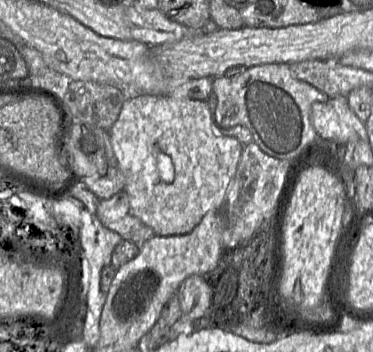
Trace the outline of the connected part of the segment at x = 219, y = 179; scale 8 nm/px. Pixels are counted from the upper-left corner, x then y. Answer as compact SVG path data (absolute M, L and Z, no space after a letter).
M137 95L127 97L116 122L109 132L115 157L125 178L124 190L129 198L131 214L150 226L156 235L170 236L187 234L199 224L206 213L212 210L220 211L236 174L244 145L234 137L222 134L222 131L213 119L213 115L206 101L177 98L169 95Z

